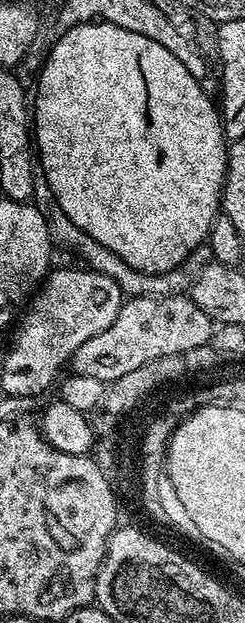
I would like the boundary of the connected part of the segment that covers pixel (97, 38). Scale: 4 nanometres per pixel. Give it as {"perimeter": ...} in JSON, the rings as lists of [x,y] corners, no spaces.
{"perimeter":[[[86,22],[77,28],[69,28],[69,32],[58,35],[54,39],[55,47],[47,54],[47,59],[43,62],[43,71],[39,74],[39,87],[36,88],[35,94],[33,90],[33,144],[37,149],[37,162],[41,167],[42,177],[46,178],[49,188],[53,192],[53,196],[57,200],[57,204],[61,204],[61,212],[65,212],[65,216],[69,220],[73,220],[73,224],[77,224],[81,228],[81,232],[85,232],[89,236],[93,236],[93,240],[97,240],[97,244],[101,244],[105,248],[109,248],[117,254],[125,262],[133,268],[137,268],[146,274],[160,274],[161,272],[169,272],[173,268],[182,266],[184,260],[193,252],[193,248],[204,245],[207,241],[208,234],[211,233],[211,225],[215,223],[216,218],[221,214],[221,195],[223,193],[223,182],[227,179],[227,152],[229,149],[228,139],[223,136],[223,120],[220,111],[211,103],[209,95],[203,91],[204,83],[200,79],[195,78],[189,68],[185,68],[185,64],[181,64],[181,60],[177,60],[177,56],[173,56],[173,52],[169,52],[169,48],[161,48],[161,44],[157,44],[157,40],[149,40],[149,36],[137,36],[137,32],[126,30],[125,28],[117,28],[117,24],[109,24],[108,22]]]}

